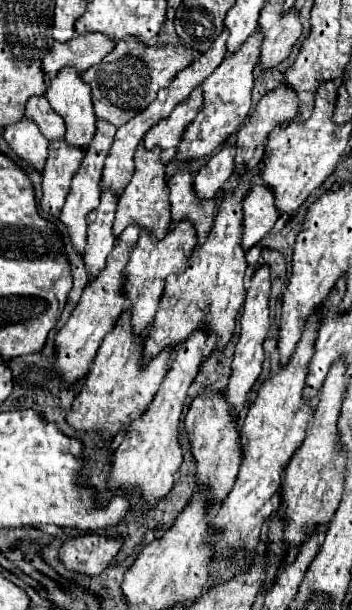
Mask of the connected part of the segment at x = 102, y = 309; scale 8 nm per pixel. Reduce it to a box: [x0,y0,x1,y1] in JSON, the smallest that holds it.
[56,224,140,384]

